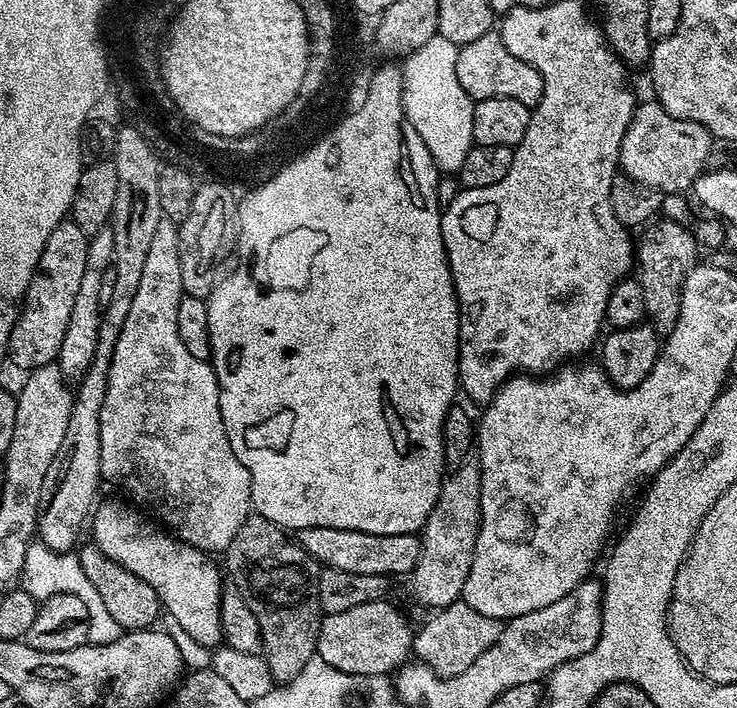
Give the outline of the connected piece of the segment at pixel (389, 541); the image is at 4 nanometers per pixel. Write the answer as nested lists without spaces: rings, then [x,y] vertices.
[[[330,526],[299,529],[298,543],[317,565],[350,574],[378,574],[389,578],[411,574],[422,547],[421,539],[414,534],[370,534]]]

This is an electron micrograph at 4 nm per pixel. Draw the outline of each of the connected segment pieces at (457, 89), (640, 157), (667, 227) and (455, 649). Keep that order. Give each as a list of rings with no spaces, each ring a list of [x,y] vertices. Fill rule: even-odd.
[[[439,34],[409,53],[401,67],[402,106],[410,126],[418,130],[430,150],[437,169],[444,174],[459,173],[474,143],[474,101],[458,83],[456,64],[459,47]]]
[[[659,102],[637,103],[632,120],[628,123],[622,146],[618,153],[618,164],[623,175],[634,182],[656,188],[661,194],[684,194],[701,172],[709,167],[708,155],[712,152],[714,138],[706,126],[682,118],[674,118]]]
[[[660,218],[655,222],[649,223],[643,229],[644,237],[638,240],[638,279],[642,286],[644,295],[644,311],[647,319],[650,321],[657,333],[667,334],[672,331],[672,327],[678,322],[678,310],[682,306],[682,290],[689,272],[696,267],[698,257],[696,257],[696,248],[698,241],[691,231],[688,232],[683,227],[683,223],[667,218]]]
[[[457,602],[445,608],[433,611],[432,616],[415,633],[412,652],[419,663],[425,664],[437,676],[450,677],[462,674],[474,658],[478,658],[500,637],[501,621],[480,614],[470,605]]]

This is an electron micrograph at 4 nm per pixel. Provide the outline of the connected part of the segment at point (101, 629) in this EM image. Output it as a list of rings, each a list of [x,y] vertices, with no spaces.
[[[34,542],[27,548],[19,583],[21,591],[30,594],[37,602],[43,602],[56,593],[70,593],[82,599],[86,605],[87,616],[91,620],[88,625],[89,643],[99,644],[101,641],[112,643],[122,634],[122,629],[107,613],[106,606],[103,605],[102,598],[98,595],[98,590],[91,585],[90,580],[83,573],[80,557],[77,553],[54,552],[42,543]]]

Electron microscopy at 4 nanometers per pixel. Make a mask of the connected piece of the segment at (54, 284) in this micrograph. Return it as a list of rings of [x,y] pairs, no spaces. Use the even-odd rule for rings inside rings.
[[[65,218],[50,238],[46,238],[36,273],[24,292],[16,321],[10,330],[7,359],[12,360],[14,367],[23,370],[41,368],[59,357],[66,325],[70,322],[70,309],[74,307],[74,297],[78,294],[78,285],[85,271],[89,237],[89,233],[84,232],[71,218]]]

